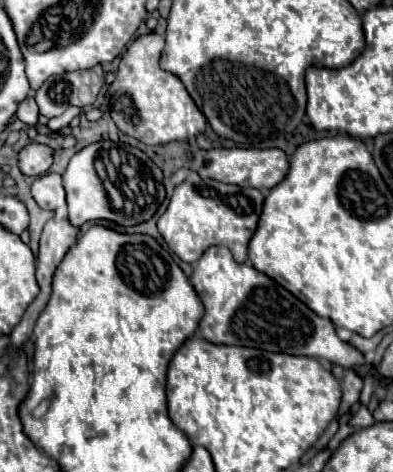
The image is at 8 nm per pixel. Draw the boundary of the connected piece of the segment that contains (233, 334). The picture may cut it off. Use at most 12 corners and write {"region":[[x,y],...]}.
{"region":[[209,247],[207,341],[371,369],[285,287]]}

